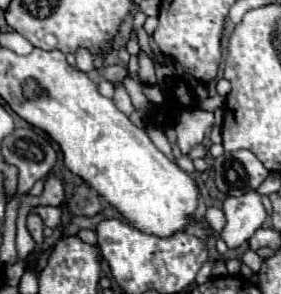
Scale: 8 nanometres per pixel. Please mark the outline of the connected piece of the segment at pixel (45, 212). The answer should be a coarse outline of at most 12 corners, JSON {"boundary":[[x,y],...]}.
{"boundary":[[39,206],[33,212],[53,230],[61,224],[61,208]]}

